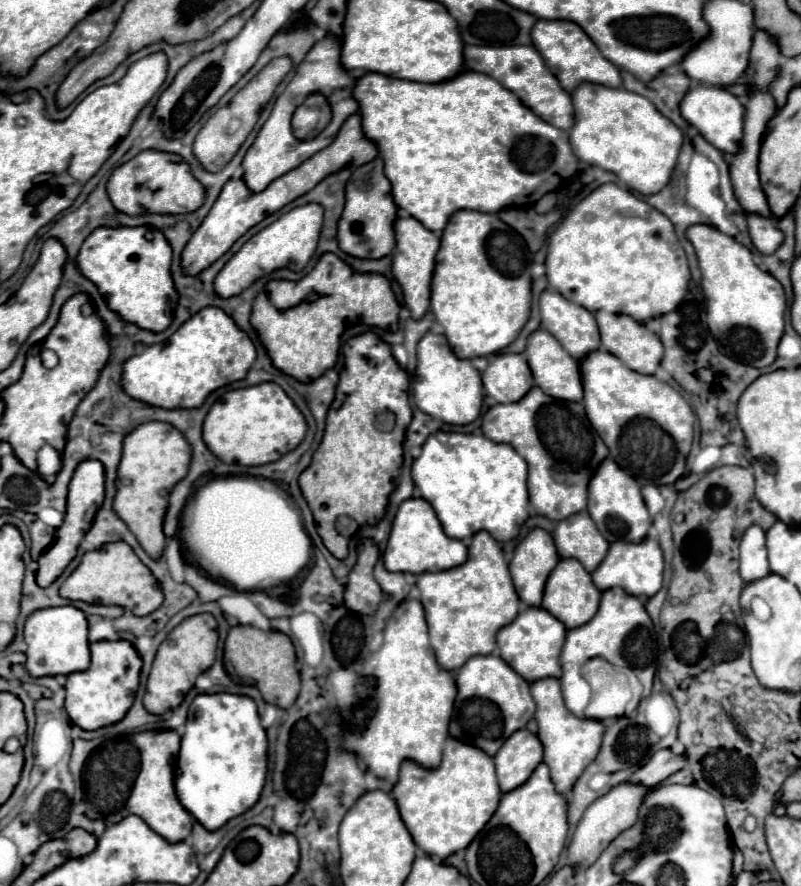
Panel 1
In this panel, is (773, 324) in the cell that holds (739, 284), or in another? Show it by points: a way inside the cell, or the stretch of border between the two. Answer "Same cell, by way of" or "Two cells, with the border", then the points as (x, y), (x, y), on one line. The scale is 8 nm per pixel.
Same cell, by way of (756, 301)

